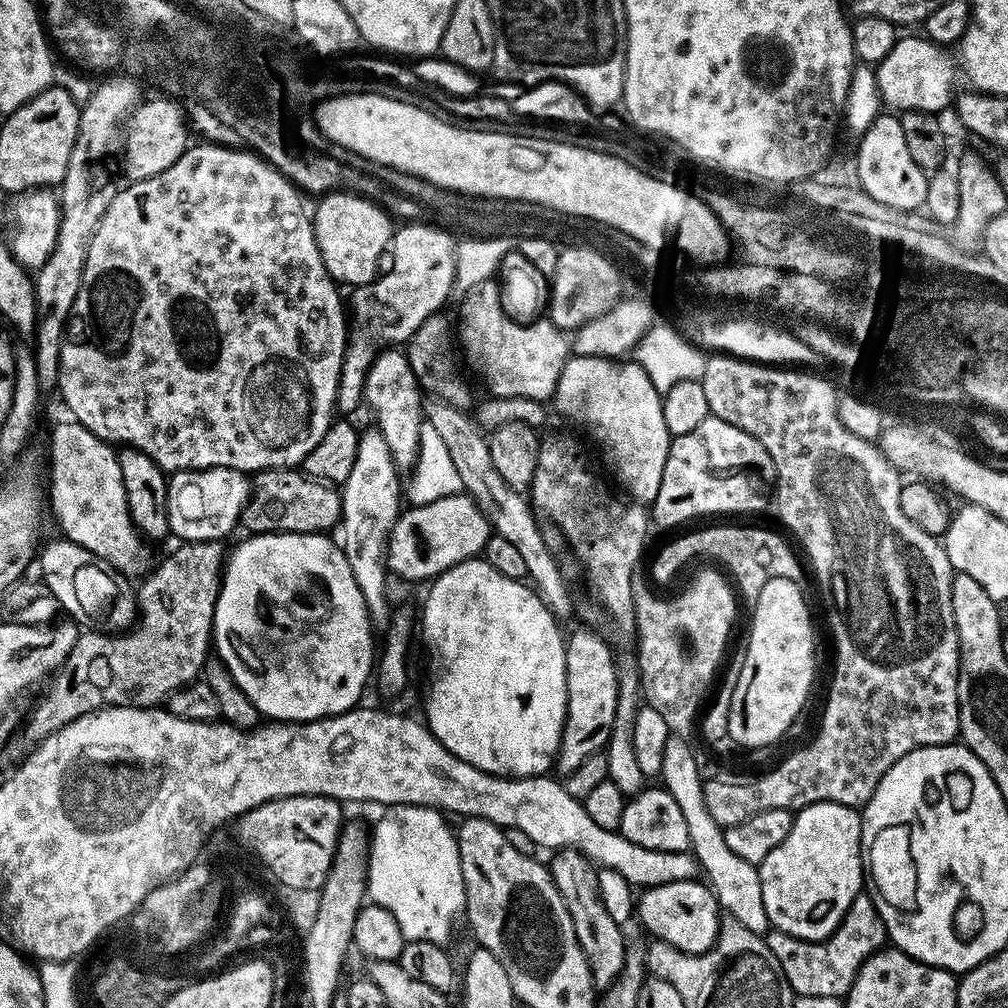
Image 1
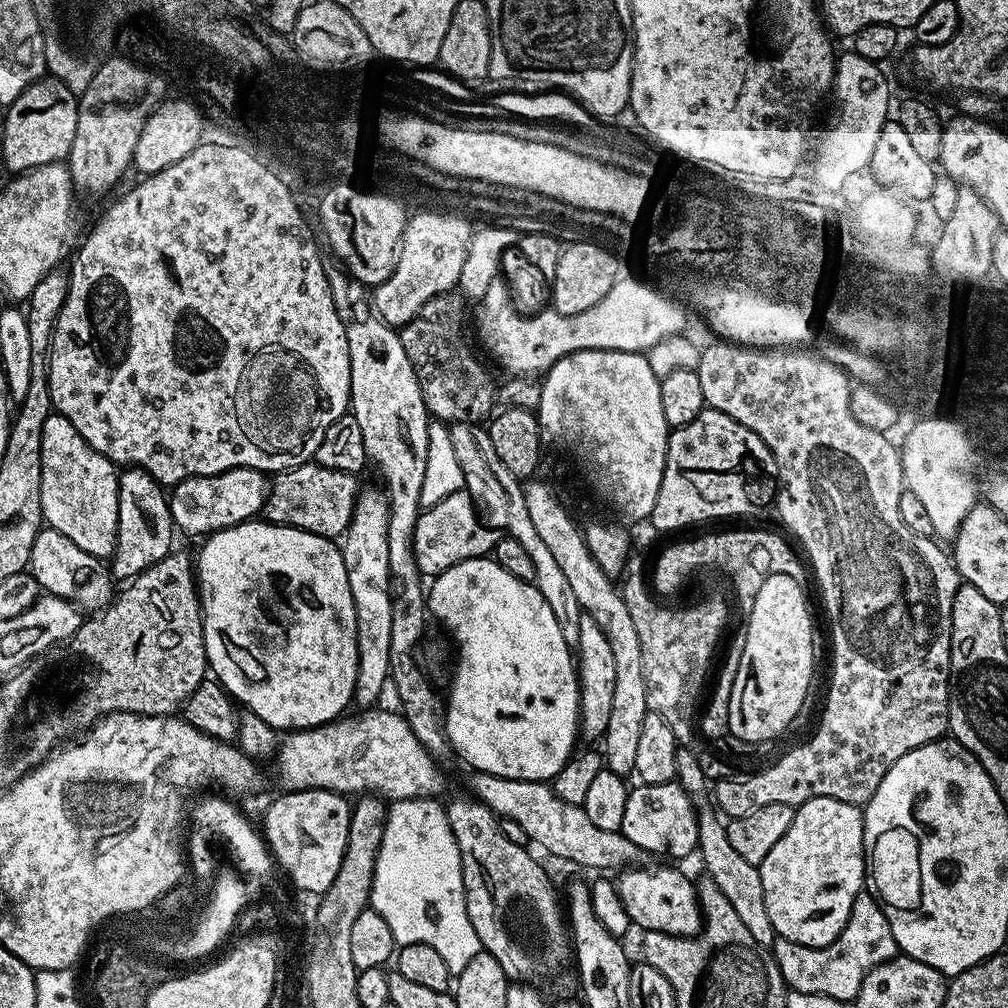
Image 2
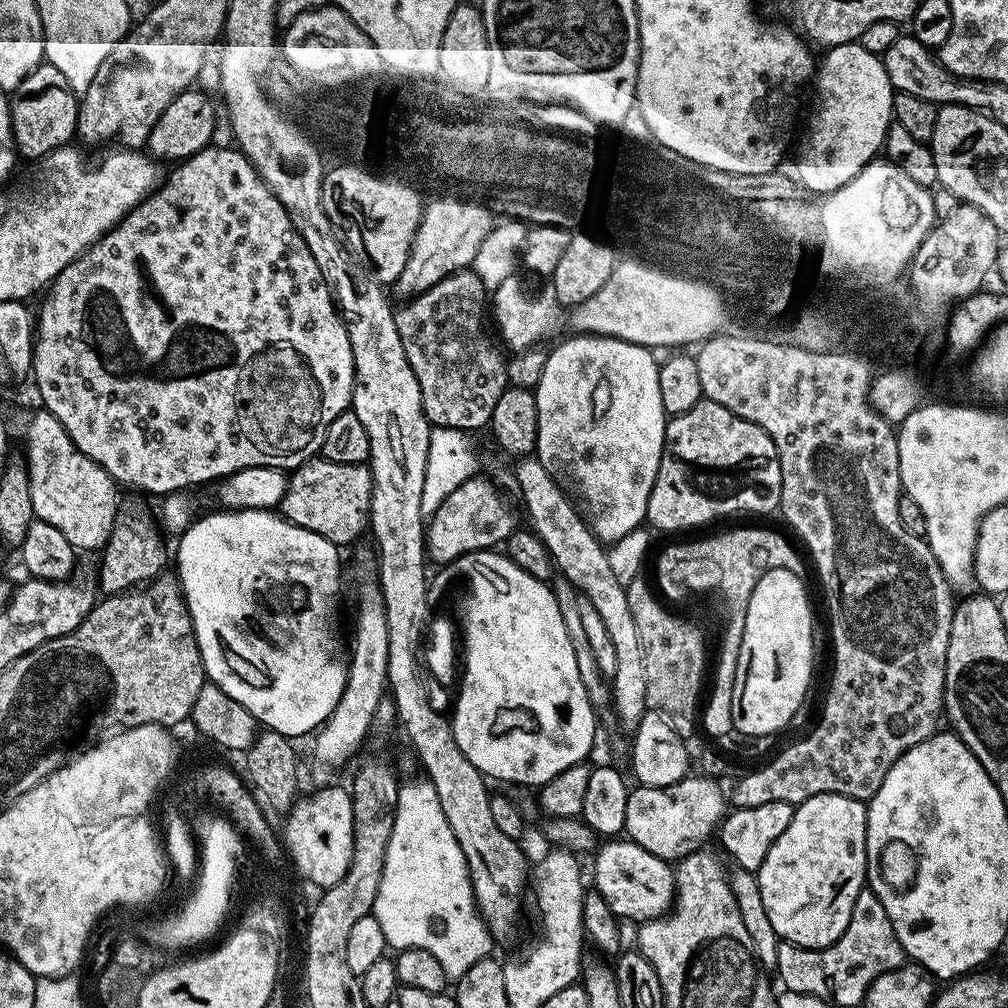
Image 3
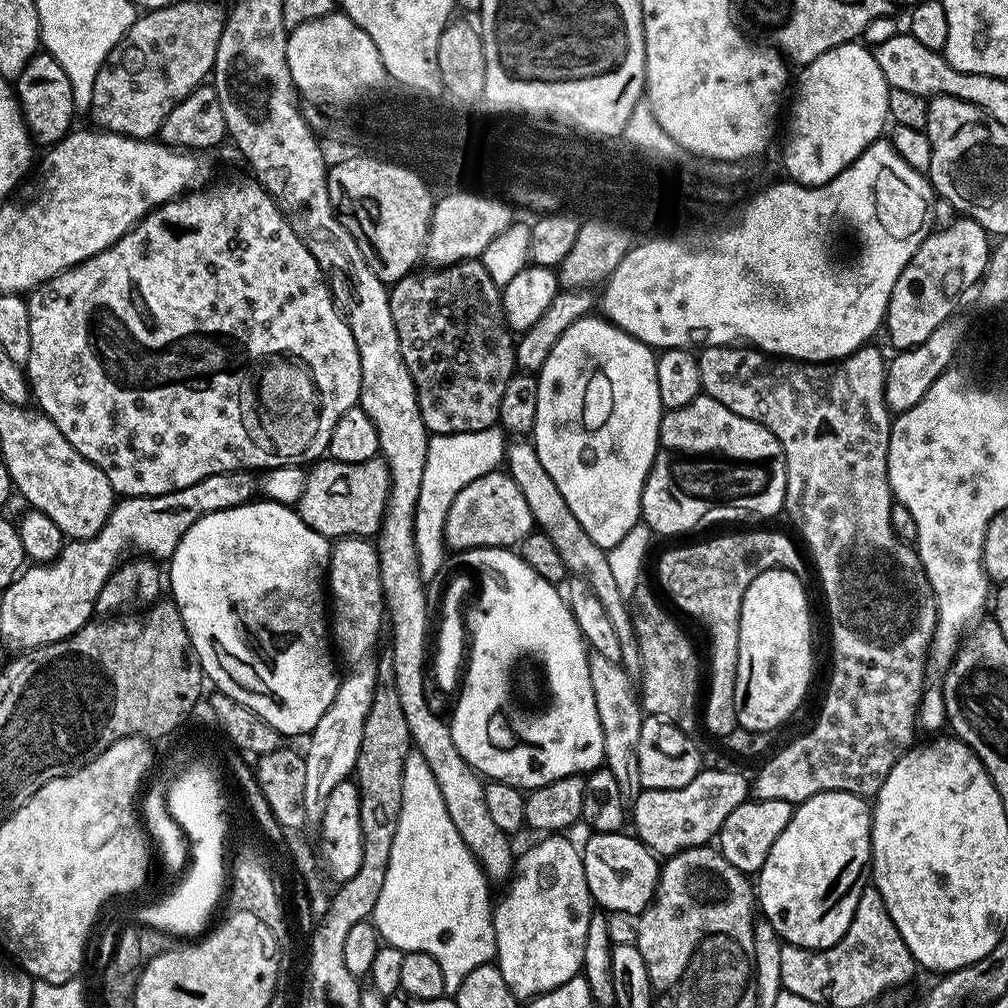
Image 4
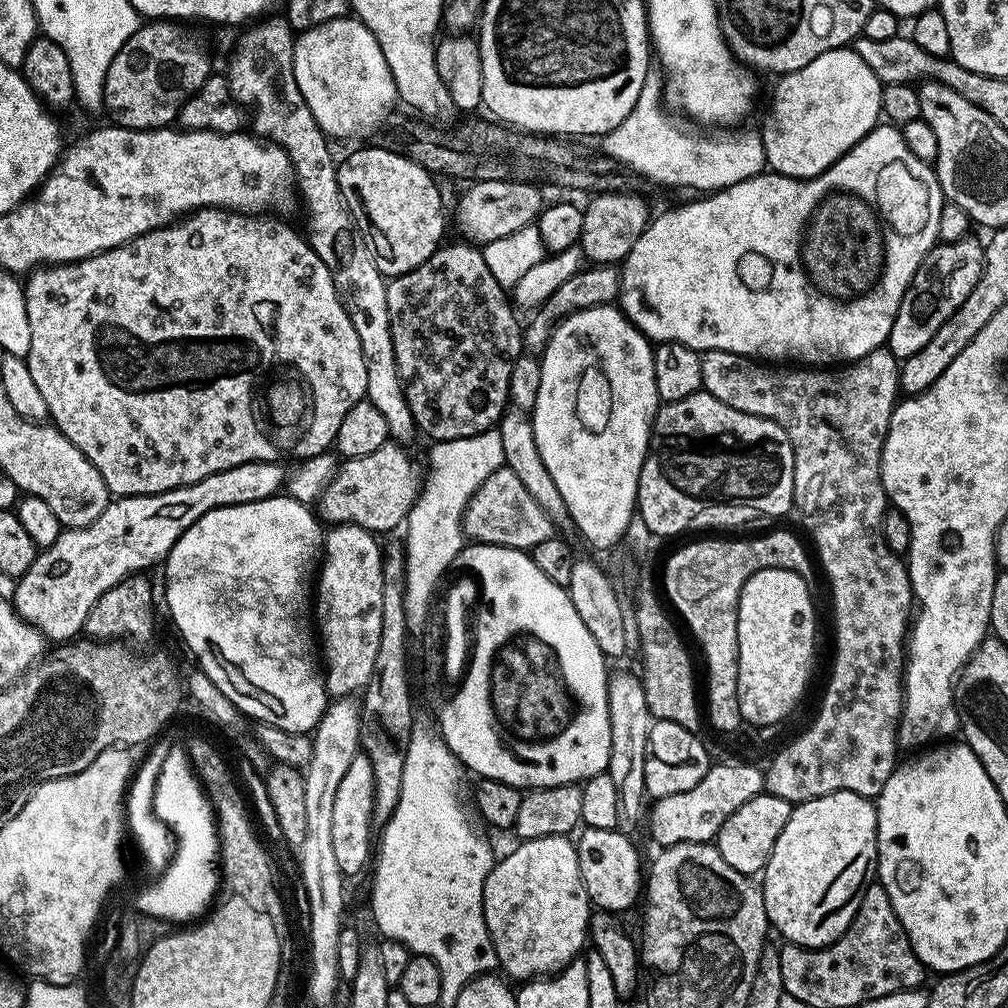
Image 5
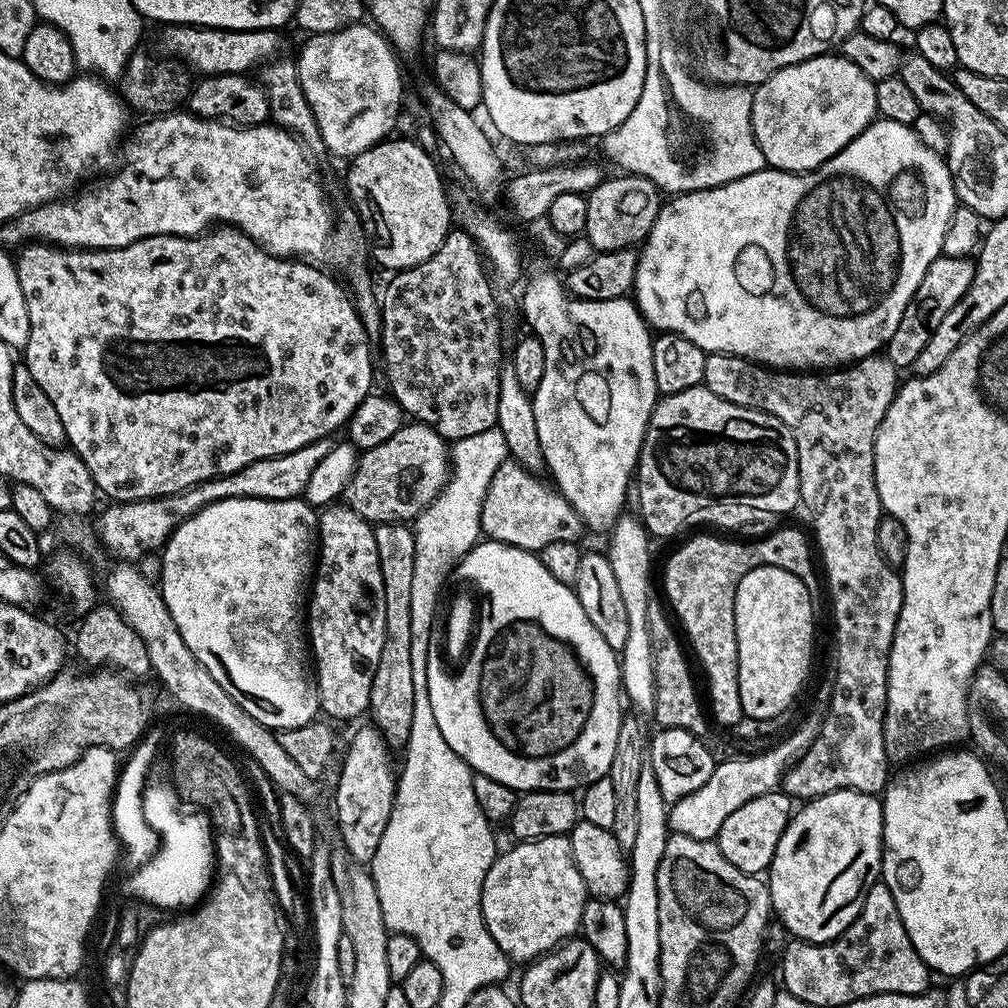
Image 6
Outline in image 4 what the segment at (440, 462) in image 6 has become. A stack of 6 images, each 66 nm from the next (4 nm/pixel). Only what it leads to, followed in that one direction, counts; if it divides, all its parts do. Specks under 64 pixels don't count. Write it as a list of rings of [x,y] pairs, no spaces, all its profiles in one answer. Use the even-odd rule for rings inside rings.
[[[321,458],[307,469],[302,496],[294,507],[310,530],[328,537],[329,541],[343,540],[345,536],[372,538],[384,521],[391,485],[392,479],[383,459],[338,462]]]

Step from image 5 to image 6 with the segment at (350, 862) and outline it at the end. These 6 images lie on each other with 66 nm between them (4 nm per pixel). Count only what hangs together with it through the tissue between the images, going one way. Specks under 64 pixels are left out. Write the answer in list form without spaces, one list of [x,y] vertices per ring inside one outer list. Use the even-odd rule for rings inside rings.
[[[374,726],[360,728],[348,744],[340,777],[336,780],[336,824],[340,827],[339,843],[359,863],[367,865],[382,842],[386,822],[390,822],[392,804],[396,801],[397,773],[392,772],[388,743]]]

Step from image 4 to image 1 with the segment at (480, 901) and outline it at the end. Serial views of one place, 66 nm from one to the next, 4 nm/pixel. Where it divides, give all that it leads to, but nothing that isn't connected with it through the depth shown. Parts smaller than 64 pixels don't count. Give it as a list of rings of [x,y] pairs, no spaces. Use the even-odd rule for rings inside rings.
[[[398,804],[387,809],[388,812],[376,824],[376,829],[372,828],[370,832],[370,847],[368,850],[367,864],[367,899],[371,903],[382,906],[394,914],[394,919],[398,921],[398,930],[402,930],[405,941],[425,940],[435,944],[447,945],[448,939],[452,936],[452,923],[456,920],[456,915],[465,911],[464,903],[464,879],[462,878],[462,866],[460,865],[460,846],[456,842],[453,829],[448,829],[445,813],[435,808],[423,808],[420,804]]]

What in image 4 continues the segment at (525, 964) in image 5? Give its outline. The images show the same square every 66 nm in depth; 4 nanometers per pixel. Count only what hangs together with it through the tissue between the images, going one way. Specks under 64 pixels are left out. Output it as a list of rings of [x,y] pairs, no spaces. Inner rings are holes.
[[[548,834],[537,842],[533,848],[528,848],[524,853],[519,853],[518,859],[514,864],[514,875],[507,881],[508,889],[504,892],[501,900],[495,901],[492,910],[492,925],[494,926],[494,934],[496,935],[496,958],[495,965],[499,968],[502,978],[506,978],[506,986],[510,986],[510,990],[514,993],[517,1000],[527,1002],[536,996],[546,994],[550,990],[554,990],[558,986],[562,986],[562,982],[570,982],[570,978],[581,975],[583,969],[583,950],[586,947],[587,930],[590,927],[591,916],[594,913],[594,901],[590,894],[590,886],[586,886],[586,870],[584,869],[584,858],[579,847],[576,848],[567,840],[564,834]]]

